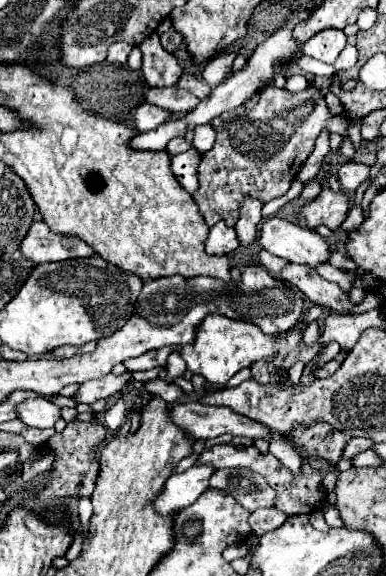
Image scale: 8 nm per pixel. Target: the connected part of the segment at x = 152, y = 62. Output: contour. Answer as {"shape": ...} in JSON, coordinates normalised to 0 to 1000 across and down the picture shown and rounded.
{"shape":[[[391,59],[370,76],[360,76],[370,90],[370,135],[391,153],[438,153],[453,149],[474,128],[459,101],[422,87],[412,76],[412,63]]]}

